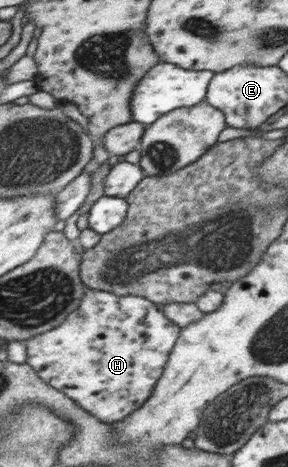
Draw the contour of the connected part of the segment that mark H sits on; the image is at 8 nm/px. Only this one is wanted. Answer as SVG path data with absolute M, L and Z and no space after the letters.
M90 289L84 294L80 308L71 313L61 326L47 333L34 336L26 341L28 344L29 355L28 363L37 370L40 377L44 379L45 382L48 382L51 386L57 388L57 390L64 391L64 393L73 398L80 407L88 410L96 417L99 417L101 422L109 423L111 425L125 420L151 398L152 394L155 392L157 382L160 381L160 378L164 374L164 368L168 365L170 354L173 352L181 332L181 327L175 324L172 319L164 313L161 306L154 301L145 298L144 295L119 295L113 291Z

